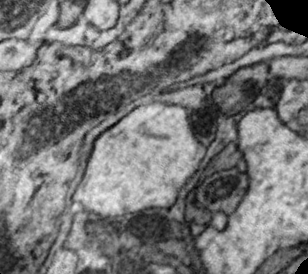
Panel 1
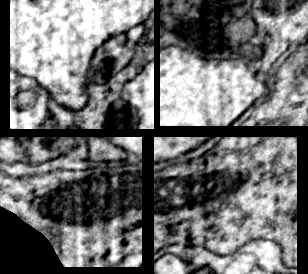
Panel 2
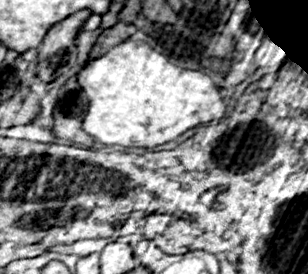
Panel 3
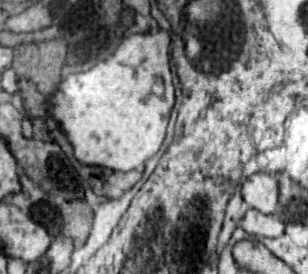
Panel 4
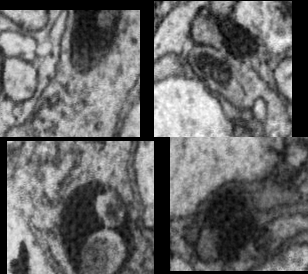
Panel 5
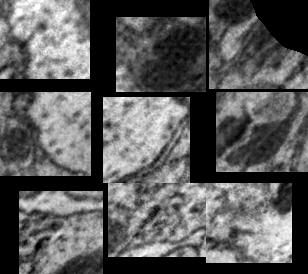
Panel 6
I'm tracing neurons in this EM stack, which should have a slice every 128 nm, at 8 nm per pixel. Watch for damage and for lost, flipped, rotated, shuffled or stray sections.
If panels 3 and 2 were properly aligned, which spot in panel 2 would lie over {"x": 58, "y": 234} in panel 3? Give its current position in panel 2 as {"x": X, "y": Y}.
{"x": 107, "y": 252}

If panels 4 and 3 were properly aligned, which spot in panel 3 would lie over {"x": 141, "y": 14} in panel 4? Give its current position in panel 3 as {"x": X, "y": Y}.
{"x": 228, "y": 77}

